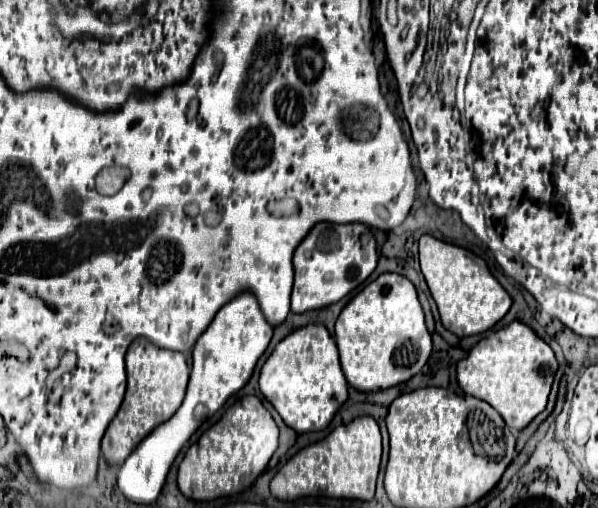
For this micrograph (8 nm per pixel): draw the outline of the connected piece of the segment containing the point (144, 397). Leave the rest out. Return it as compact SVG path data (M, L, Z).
M147 338L133 340L133 344L127 350L125 362L127 362L127 392L117 416L111 420L101 442L101 452L107 464L111 466L121 466L125 458L155 426L169 420L177 412L189 382L189 366L185 354L157 348Z

